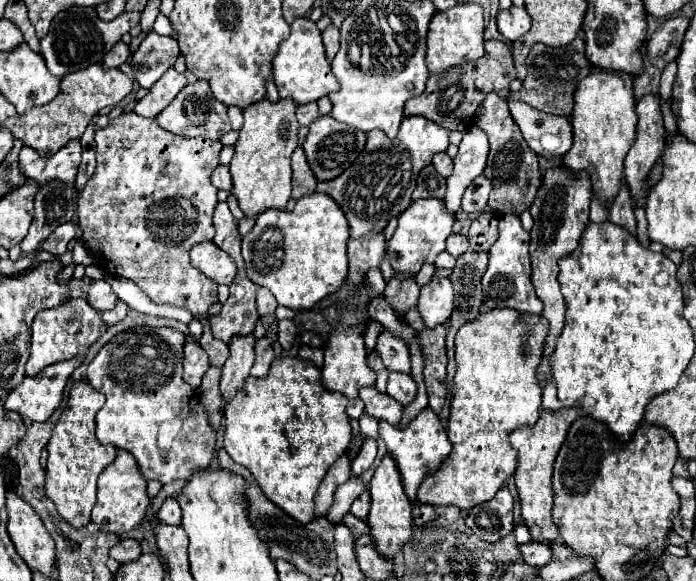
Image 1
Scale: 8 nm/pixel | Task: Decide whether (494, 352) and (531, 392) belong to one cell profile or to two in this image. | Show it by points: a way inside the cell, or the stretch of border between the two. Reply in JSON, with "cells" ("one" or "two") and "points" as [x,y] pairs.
{"cells":"one","points":[[509,386]]}

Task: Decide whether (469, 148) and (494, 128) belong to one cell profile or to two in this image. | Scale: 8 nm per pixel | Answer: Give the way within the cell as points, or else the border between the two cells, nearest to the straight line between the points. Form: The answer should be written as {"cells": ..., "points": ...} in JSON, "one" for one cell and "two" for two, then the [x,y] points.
{"cells":"two","points":[[474,125],[478,126],[479,128],[482,128],[485,131],[485,134],[487,134],[488,141],[490,144],[488,160],[486,163],[484,173]]}

